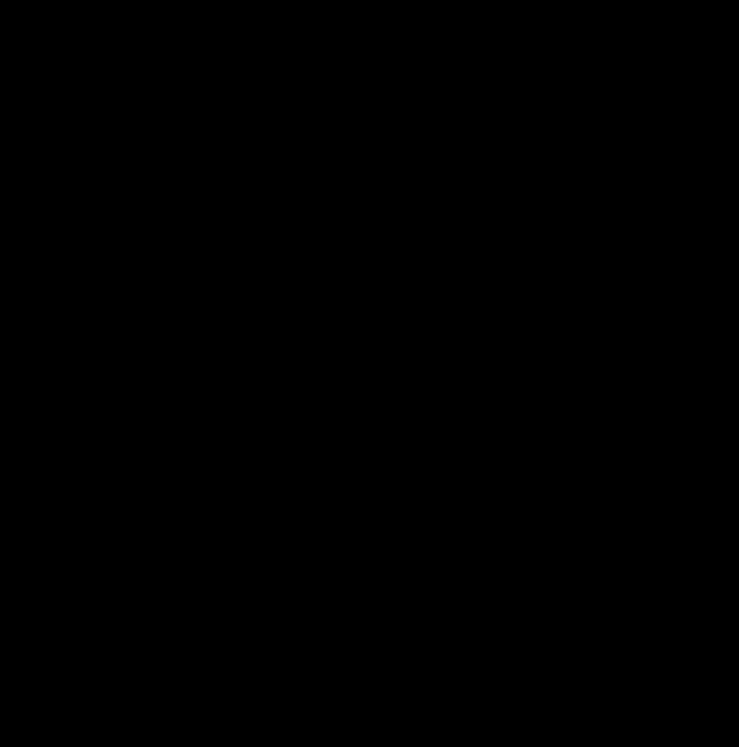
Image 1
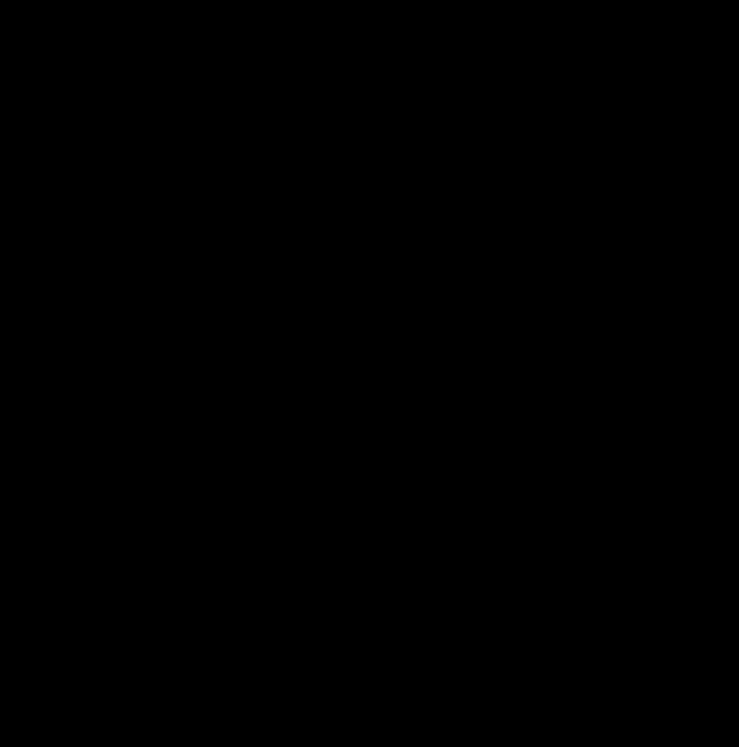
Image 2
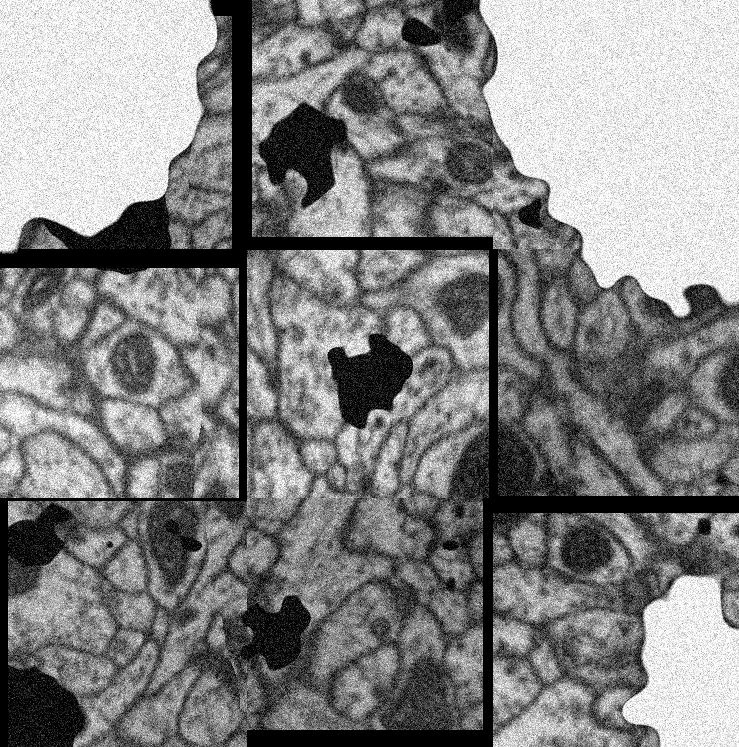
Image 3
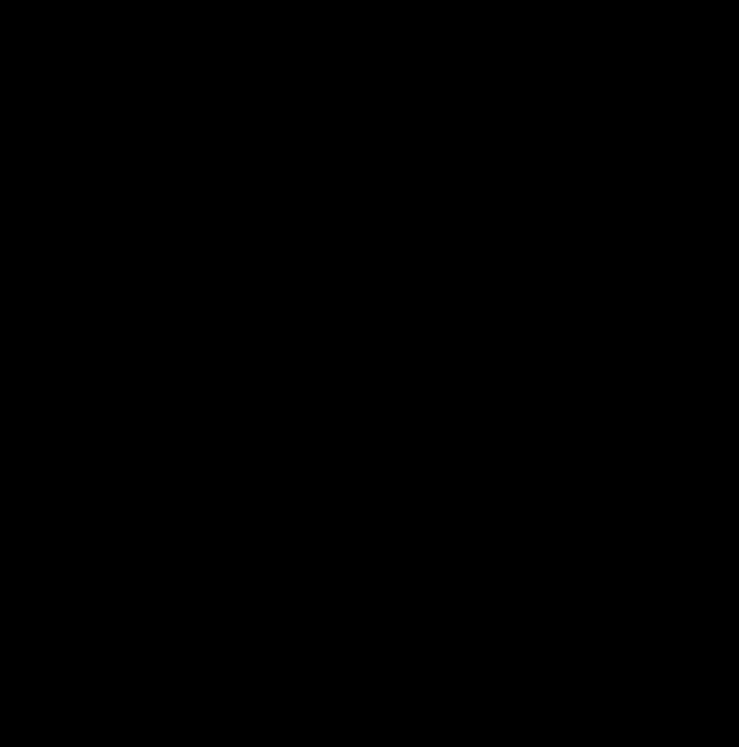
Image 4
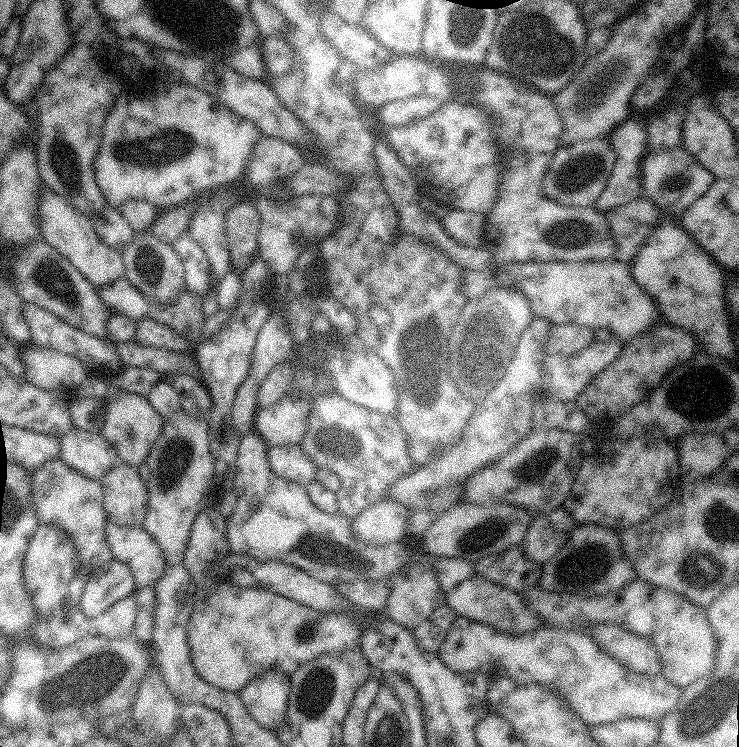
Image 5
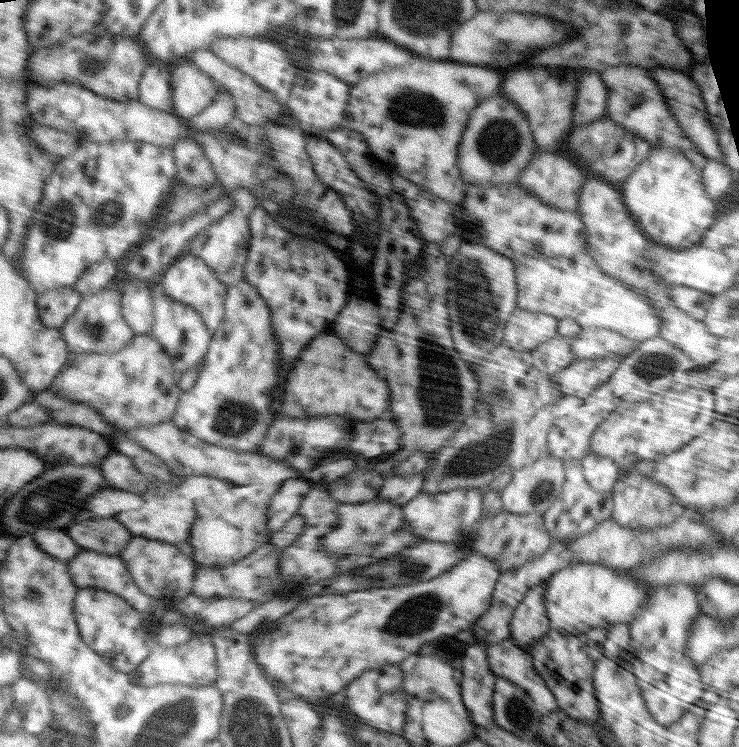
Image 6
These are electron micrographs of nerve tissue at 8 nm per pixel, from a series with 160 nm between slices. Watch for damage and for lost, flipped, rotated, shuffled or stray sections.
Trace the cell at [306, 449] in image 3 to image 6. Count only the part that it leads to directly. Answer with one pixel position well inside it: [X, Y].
[360, 486]

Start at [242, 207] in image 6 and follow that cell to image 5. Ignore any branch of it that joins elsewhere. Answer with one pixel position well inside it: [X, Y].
[284, 231]

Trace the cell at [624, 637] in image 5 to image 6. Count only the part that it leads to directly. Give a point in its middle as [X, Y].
[721, 598]

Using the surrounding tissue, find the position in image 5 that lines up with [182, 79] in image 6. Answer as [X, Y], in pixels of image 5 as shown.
[280, 61]

